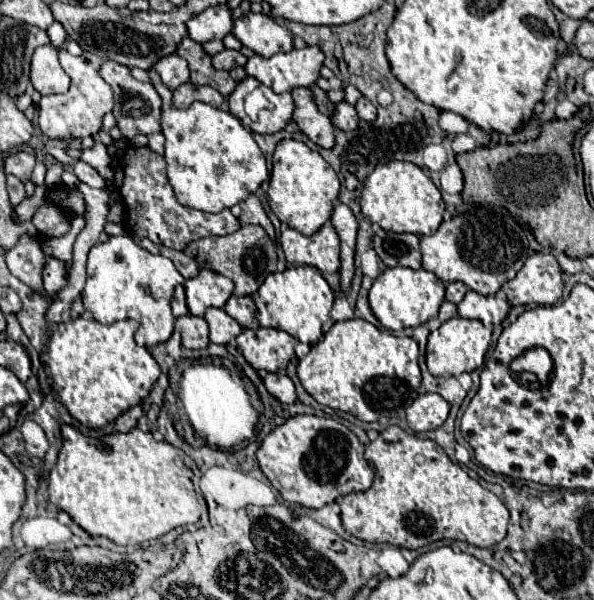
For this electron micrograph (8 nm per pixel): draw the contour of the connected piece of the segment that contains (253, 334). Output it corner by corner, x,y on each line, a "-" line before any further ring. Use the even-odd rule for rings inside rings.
244,329
238,337
238,349
256,369
276,373
294,357
294,337
282,329

